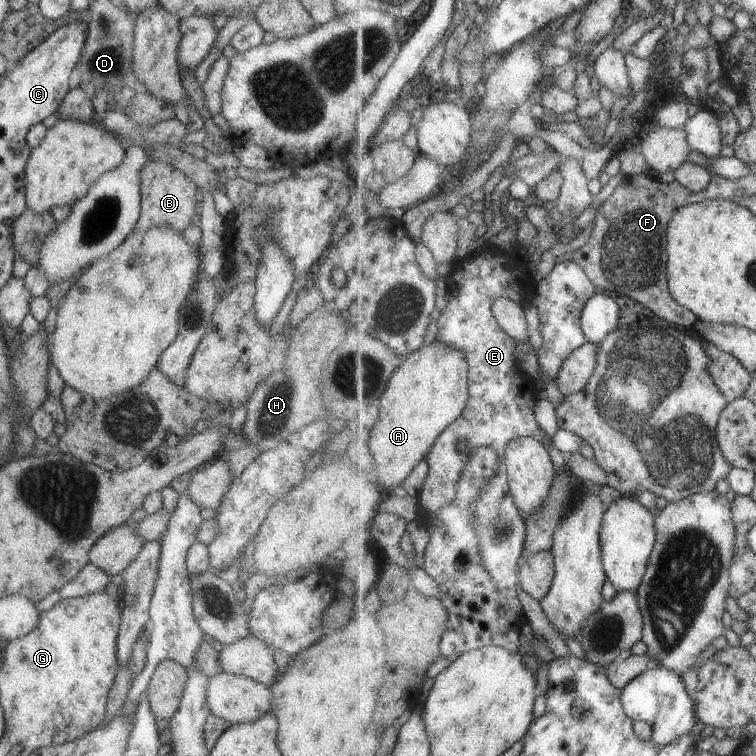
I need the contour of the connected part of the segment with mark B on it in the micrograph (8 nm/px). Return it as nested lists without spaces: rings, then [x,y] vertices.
[[[149,160],[139,168],[140,212],[139,219],[132,227],[135,232],[145,232],[155,226],[167,226],[182,233],[190,224],[189,219],[196,214],[195,200],[197,188],[179,170],[164,161]]]

